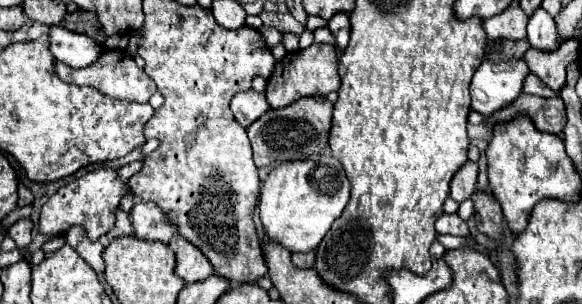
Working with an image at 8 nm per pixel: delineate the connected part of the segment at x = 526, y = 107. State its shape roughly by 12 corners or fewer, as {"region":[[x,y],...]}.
{"region":[[520,94],[486,120],[486,128],[528,114],[542,132],[560,134],[566,124],[560,98]]}

